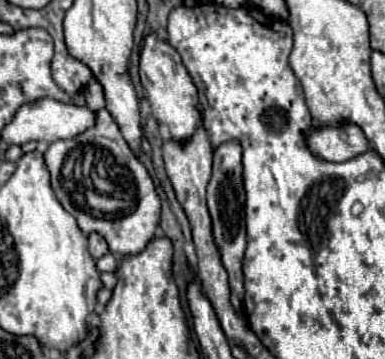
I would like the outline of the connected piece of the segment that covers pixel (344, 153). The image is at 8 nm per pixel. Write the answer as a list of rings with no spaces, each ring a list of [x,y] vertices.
[[[349,123],[337,129],[329,125],[319,125],[319,129],[307,133],[307,143],[317,157],[335,163],[349,161],[369,149],[369,143],[361,129]]]

